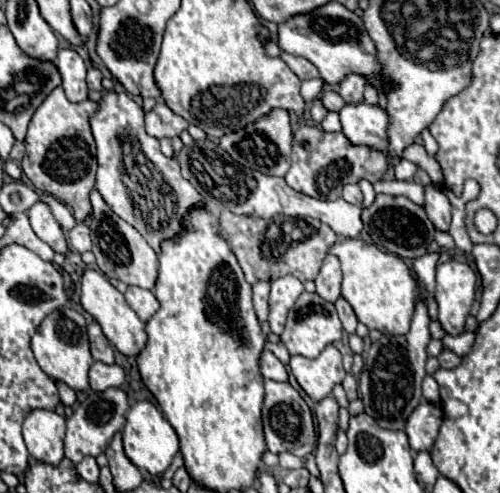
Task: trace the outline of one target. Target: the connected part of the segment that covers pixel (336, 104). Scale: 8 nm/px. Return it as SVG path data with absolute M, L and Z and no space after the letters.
M333 89L323 91L321 101L325 103L325 107L327 107L329 111L339 111L339 109L341 109L341 105L345 103L345 101L343 101L343 97L341 97L337 91L333 91Z

